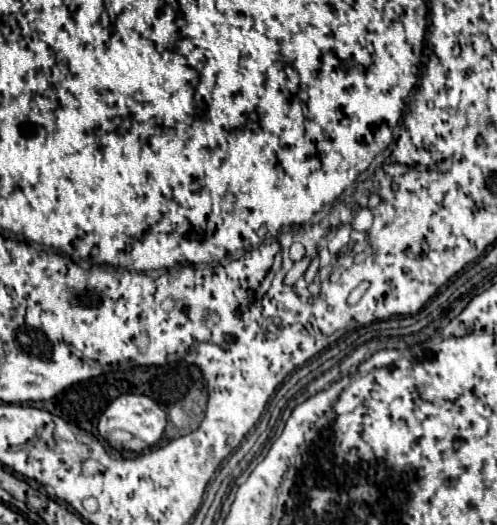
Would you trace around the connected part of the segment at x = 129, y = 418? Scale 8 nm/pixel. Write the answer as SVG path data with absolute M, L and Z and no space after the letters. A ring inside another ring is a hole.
M118 395L108 405L108 409L102 413L98 421L100 435L116 449L128 449L128 451L142 451L162 437L166 427L166 413L162 407L148 395Z

